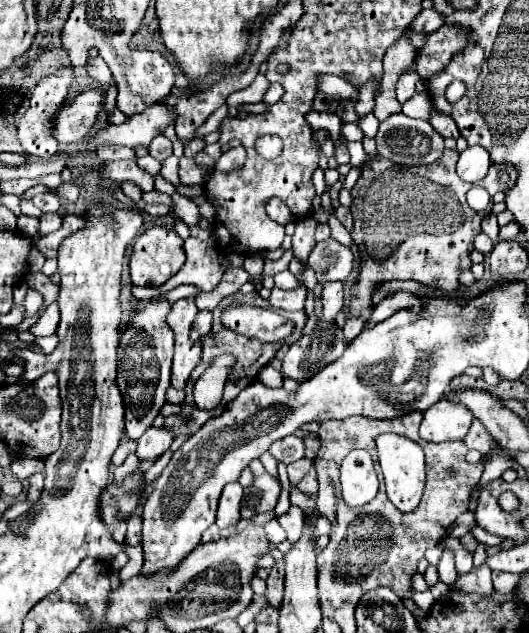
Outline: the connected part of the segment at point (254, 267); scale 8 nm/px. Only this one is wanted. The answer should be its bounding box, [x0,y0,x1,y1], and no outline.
[244,255,264,289]

